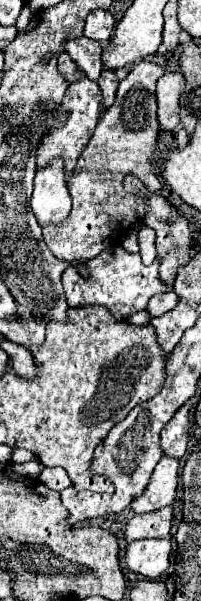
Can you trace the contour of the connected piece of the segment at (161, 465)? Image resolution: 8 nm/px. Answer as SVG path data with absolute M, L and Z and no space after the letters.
M162 457L150 477L146 491L132 501L132 509L136 513L158 511L168 507L176 499L176 485L178 485L178 467L180 459L176 457Z

